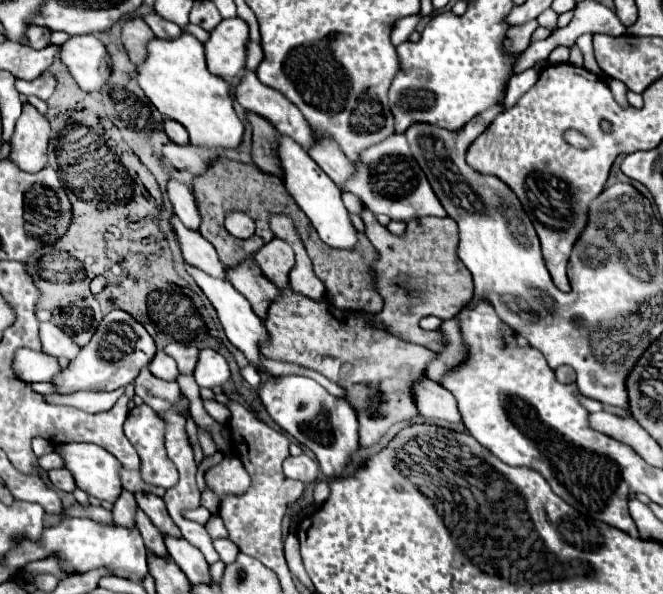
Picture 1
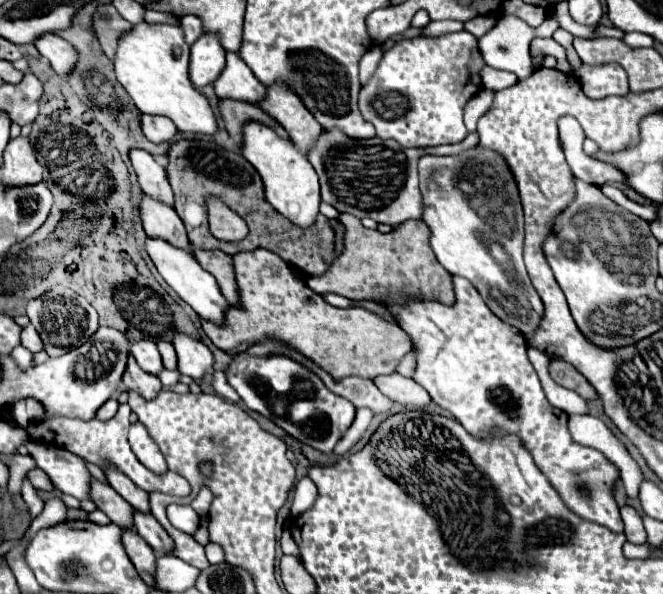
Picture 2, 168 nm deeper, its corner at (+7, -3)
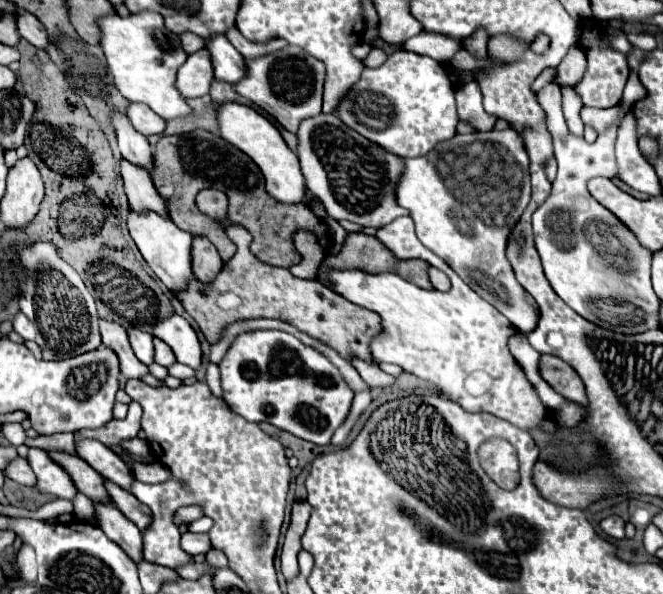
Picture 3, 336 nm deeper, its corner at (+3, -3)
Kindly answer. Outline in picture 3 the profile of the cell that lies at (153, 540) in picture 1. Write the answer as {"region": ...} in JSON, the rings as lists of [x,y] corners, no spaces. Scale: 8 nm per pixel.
{"region":[[[47,451],[47,453],[59,467],[63,467],[69,473],[77,491],[87,495],[91,501],[109,501],[109,495],[103,487],[103,477],[89,463],[65,451]]]}

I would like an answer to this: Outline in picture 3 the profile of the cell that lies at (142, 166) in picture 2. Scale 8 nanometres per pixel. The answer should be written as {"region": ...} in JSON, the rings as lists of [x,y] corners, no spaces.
{"region":[[[115,109],[113,115],[111,115],[111,125],[115,129],[115,135],[117,135],[117,143],[119,143],[119,151],[121,155],[135,163],[135,165],[141,165],[143,169],[151,171],[151,165],[153,165],[153,153],[151,153],[151,145],[147,141],[147,137],[143,137],[139,131],[135,131],[131,127],[131,123],[127,121],[127,117]]]}

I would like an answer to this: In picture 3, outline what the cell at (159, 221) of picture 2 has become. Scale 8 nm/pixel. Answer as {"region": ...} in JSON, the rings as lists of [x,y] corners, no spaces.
{"region":[[[121,159],[119,175],[123,179],[125,195],[129,199],[129,207],[137,213],[141,211],[155,211],[163,217],[167,217],[167,207],[161,195],[155,191],[151,175],[145,169],[139,169],[139,165],[131,165],[129,161]]]}

